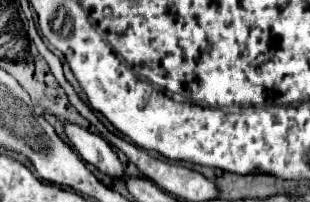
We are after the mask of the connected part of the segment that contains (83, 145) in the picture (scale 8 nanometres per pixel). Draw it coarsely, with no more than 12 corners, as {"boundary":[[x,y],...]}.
{"boundary":[[64,123],[64,133],[86,163],[114,179],[122,161],[100,135]]}

